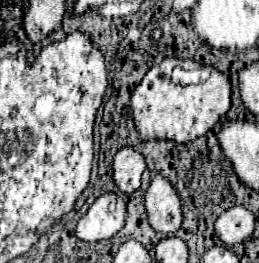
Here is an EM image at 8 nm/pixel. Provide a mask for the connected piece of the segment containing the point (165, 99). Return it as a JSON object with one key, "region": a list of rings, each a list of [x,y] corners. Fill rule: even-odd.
{"region":[[[164,58],[160,62],[160,66],[152,66],[146,76],[142,78],[142,82],[132,90],[130,96],[130,116],[134,120],[134,126],[138,130],[140,140],[172,140],[172,142],[190,142],[198,136],[204,136],[208,130],[212,130],[212,126],[230,110],[230,80],[218,72],[212,66],[198,66],[194,60],[180,60],[180,58]],[[180,66],[180,68],[188,68],[194,70],[194,74],[198,74],[198,82],[192,82],[188,86],[176,86],[170,80],[172,70]]]}

